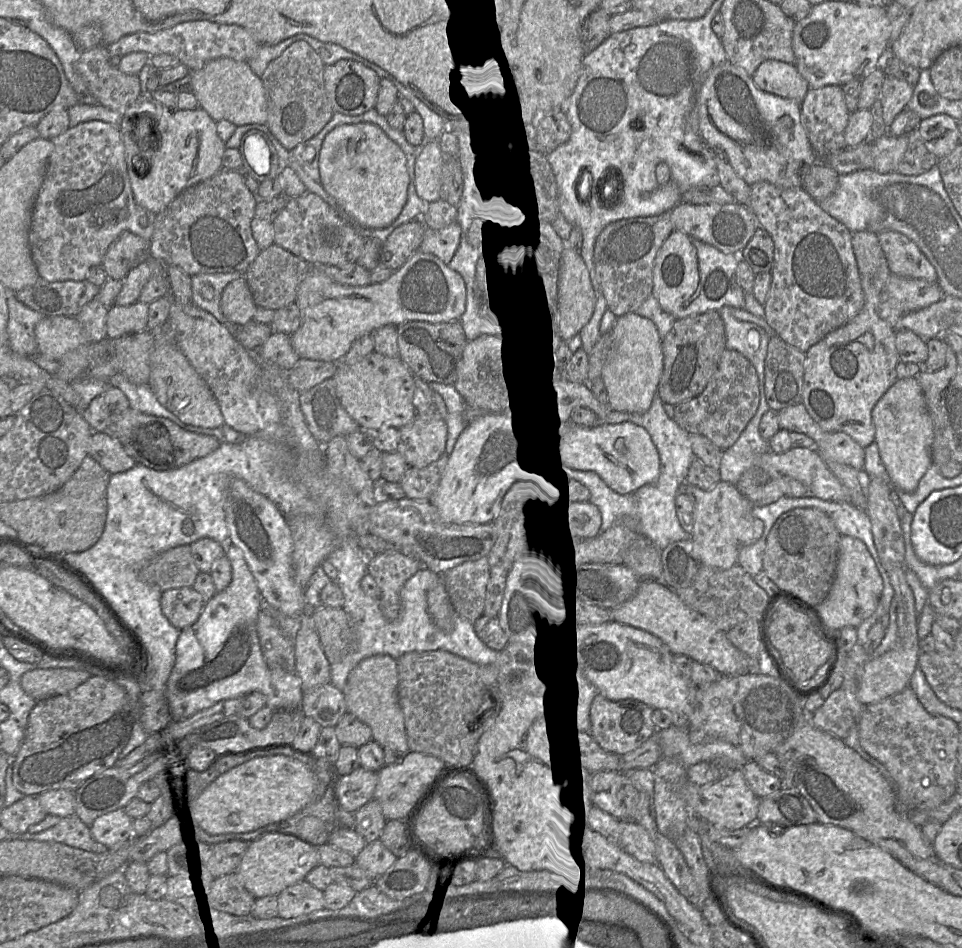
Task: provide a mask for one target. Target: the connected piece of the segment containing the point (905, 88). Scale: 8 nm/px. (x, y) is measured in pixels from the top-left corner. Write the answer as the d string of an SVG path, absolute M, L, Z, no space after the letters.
M885 77L880 99L884 123L890 127L896 116L906 108L911 100L914 86L895 77Z

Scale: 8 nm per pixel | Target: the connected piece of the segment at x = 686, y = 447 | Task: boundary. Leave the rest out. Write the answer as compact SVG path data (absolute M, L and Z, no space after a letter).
M657 393L646 412L629 413L610 410L603 419L597 420L597 425L622 422L632 422L641 426L651 436L660 457L660 473L655 482L646 484L629 494L622 495L611 489L596 472L577 470L567 465L555 465L551 467L551 471L561 474L565 480L576 479L588 489L590 501L601 512L600 533L612 527L618 520L626 518L627 528L632 528L636 533L644 535L660 550L665 549L670 543L690 540L691 534L682 529L675 508L676 497L680 492L680 488L686 482L689 468L695 458L690 434L666 414L663 402Z

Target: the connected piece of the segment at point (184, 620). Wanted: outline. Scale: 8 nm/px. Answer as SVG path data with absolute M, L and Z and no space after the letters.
M193 587L168 589L161 594L162 612L179 630L188 628L197 621L205 603Z

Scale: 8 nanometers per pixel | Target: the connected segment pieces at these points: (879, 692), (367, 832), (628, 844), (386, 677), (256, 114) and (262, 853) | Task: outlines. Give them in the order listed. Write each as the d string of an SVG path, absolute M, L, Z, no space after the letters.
M896 567L887 571L892 587L894 588L894 599L897 601L897 626L898 634L895 646L881 655L870 659L864 666L858 684L857 696L864 704L872 704L893 696L909 686L912 674L918 667L918 658L921 654L918 636L919 615L915 608L914 593L906 579L906 568Z
M371 799L352 814L352 829L368 843L379 839L386 821L380 804Z
M624 821L619 845L639 861L657 863L653 840L647 830L635 821Z
M374 655L362 660L348 676L343 690L347 712L367 724L372 731L372 740L383 748L409 751L404 716L398 698L398 673L395 659L389 655Z
M231 58L211 60L202 68L191 71L192 93L199 105L216 122L227 120L235 126L266 124L268 108L265 88L260 76L250 68L248 62Z
M269 832L249 844L236 872L238 879L256 899L277 896L285 888L305 880L306 875L319 864L318 847L291 834Z

